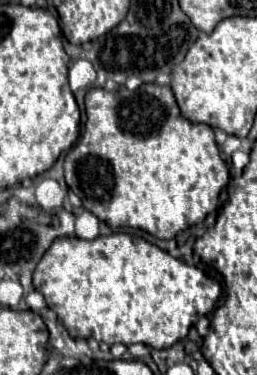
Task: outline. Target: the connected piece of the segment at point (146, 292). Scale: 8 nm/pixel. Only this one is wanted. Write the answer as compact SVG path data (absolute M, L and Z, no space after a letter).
M126 232L98 236L94 240L82 240L76 236L54 240L54 244L38 262L32 284L38 292L42 292L46 304L58 314L58 320L72 338L93 337L110 346L116 342L142 342L160 350L170 348L184 338L198 316L208 314L223 293L220 283L196 266L190 266L184 260L178 260L150 244L148 240Z

